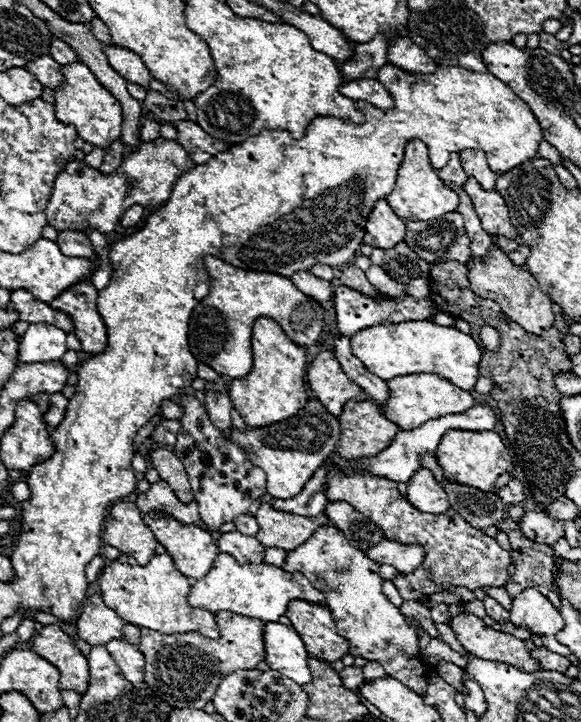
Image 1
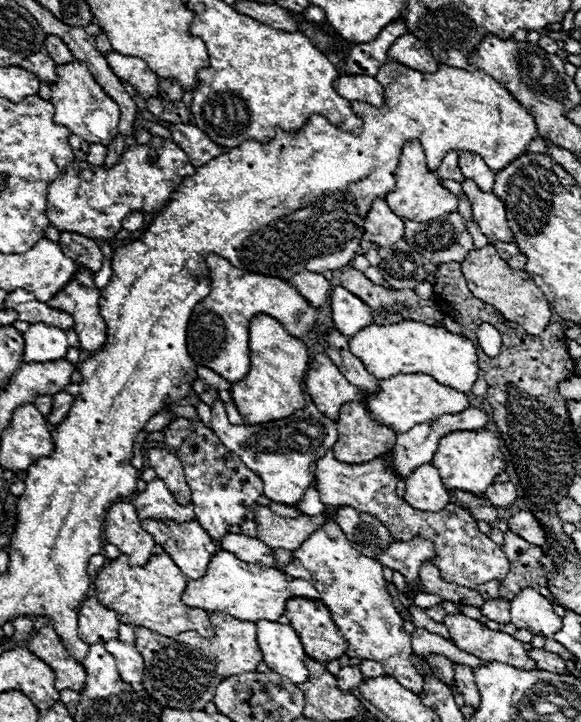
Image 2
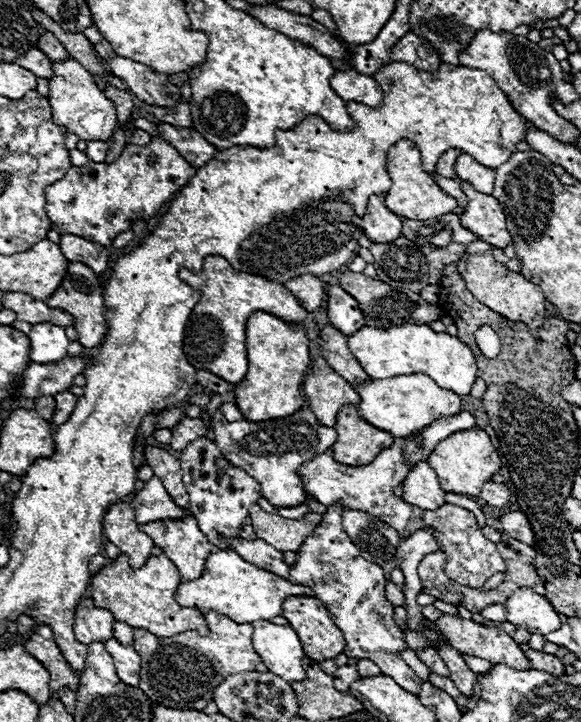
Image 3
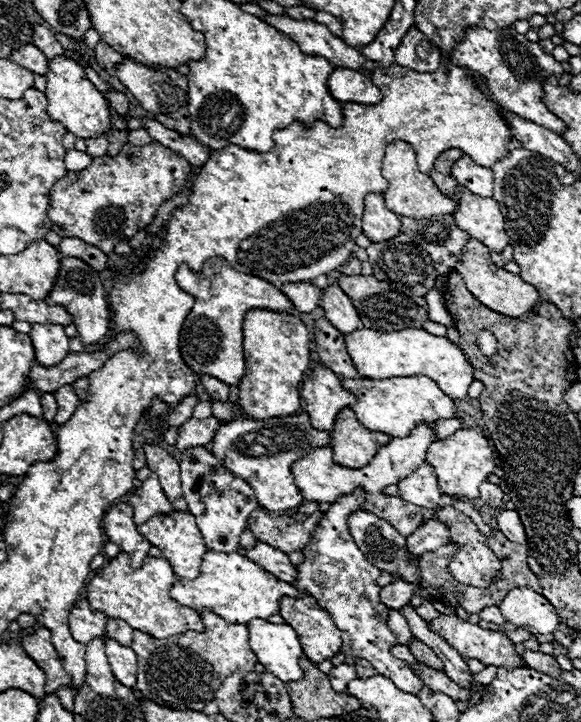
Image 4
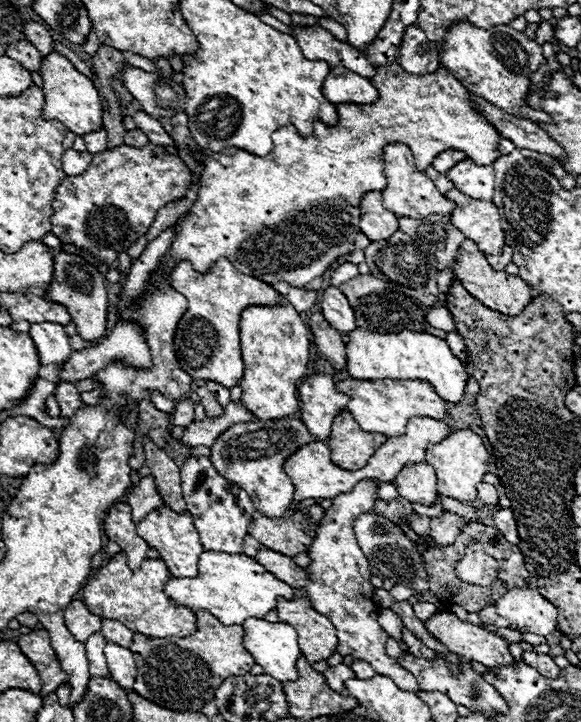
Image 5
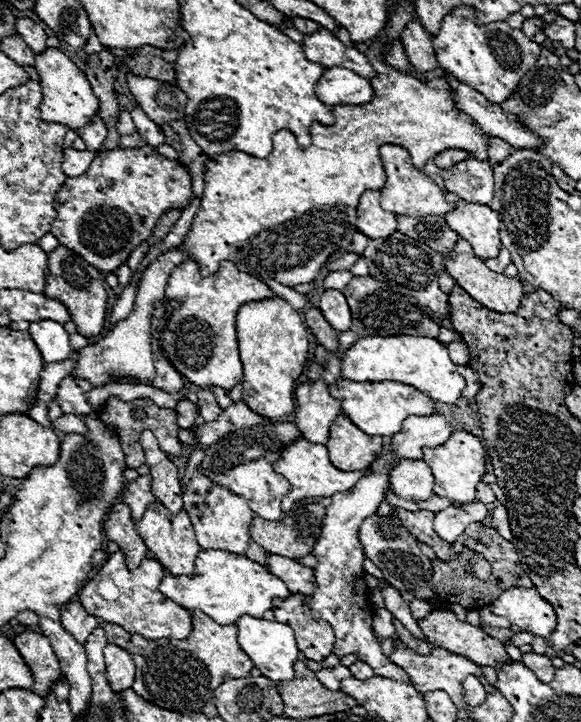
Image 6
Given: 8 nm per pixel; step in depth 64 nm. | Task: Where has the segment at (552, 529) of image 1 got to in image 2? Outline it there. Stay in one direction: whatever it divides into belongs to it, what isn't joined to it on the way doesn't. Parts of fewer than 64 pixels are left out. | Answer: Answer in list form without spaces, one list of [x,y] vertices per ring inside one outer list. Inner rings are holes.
[[[520,510],[516,514],[512,514],[508,518],[508,528],[510,532],[514,532],[516,536],[528,540],[530,544],[536,544],[536,546],[544,546],[546,544],[546,538],[544,538],[544,532],[540,528],[540,524],[536,522],[536,518],[526,512],[526,510]]]

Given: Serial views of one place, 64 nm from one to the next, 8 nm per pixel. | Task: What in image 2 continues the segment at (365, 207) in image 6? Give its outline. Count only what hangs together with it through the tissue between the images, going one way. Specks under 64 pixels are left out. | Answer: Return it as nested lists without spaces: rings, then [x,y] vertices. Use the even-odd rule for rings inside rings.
[[[376,198],[364,218],[364,238],[376,246],[394,244],[404,236],[404,222],[386,204],[384,198]]]

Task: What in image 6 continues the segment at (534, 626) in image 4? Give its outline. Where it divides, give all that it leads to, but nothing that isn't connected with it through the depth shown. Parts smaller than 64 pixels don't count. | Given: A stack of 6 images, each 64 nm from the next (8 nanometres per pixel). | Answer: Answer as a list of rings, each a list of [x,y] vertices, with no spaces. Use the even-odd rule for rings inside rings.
[[[508,588],[486,608],[496,616],[504,616],[522,632],[548,638],[556,626],[556,612],[534,588]]]

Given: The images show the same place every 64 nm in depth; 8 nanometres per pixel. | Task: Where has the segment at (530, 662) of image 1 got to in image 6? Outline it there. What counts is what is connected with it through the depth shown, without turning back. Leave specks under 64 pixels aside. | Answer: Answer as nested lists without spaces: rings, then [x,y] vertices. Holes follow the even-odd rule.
[[[432,610],[428,616],[418,620],[418,626],[424,634],[424,638],[438,648],[444,648],[448,652],[456,652],[458,656],[468,656],[468,660],[476,660],[480,666],[496,666],[496,664],[506,664],[508,654],[506,648],[500,640],[488,636],[482,628],[476,628],[468,622],[460,622],[452,612],[448,610]]]

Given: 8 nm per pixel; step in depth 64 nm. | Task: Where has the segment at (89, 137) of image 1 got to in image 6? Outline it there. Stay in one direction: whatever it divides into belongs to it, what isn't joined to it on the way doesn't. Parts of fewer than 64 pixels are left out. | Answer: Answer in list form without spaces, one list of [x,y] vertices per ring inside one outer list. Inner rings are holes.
[[[46,48],[44,52],[36,54],[34,68],[38,70],[42,92],[44,92],[44,100],[40,104],[40,118],[44,122],[66,124],[72,130],[90,124],[90,118],[98,112],[98,98],[94,96],[92,86],[88,84],[84,72],[78,70],[76,64],[58,48]]]

